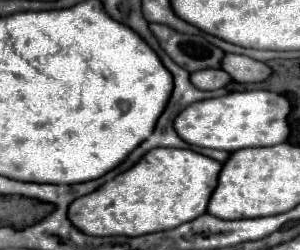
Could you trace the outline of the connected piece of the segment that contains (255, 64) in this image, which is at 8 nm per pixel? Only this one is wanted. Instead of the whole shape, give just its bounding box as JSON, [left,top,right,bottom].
[221,54,271,82]

